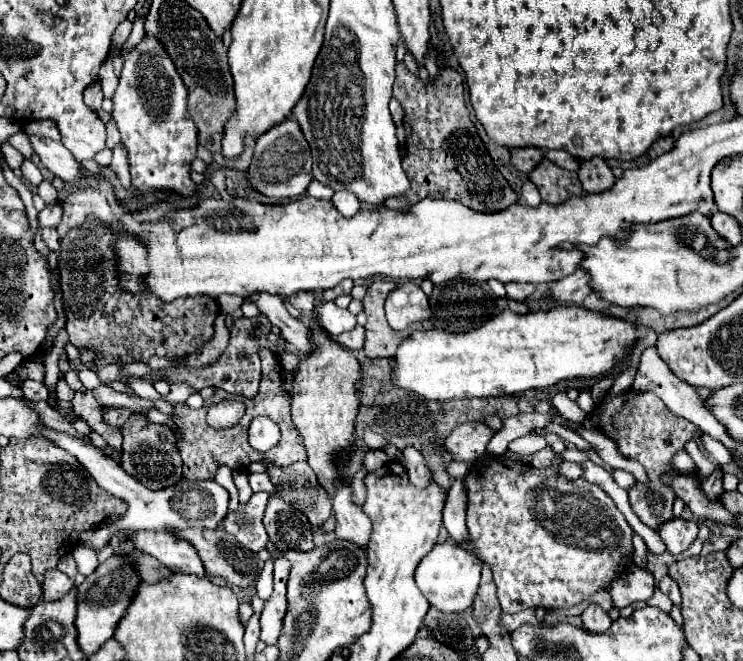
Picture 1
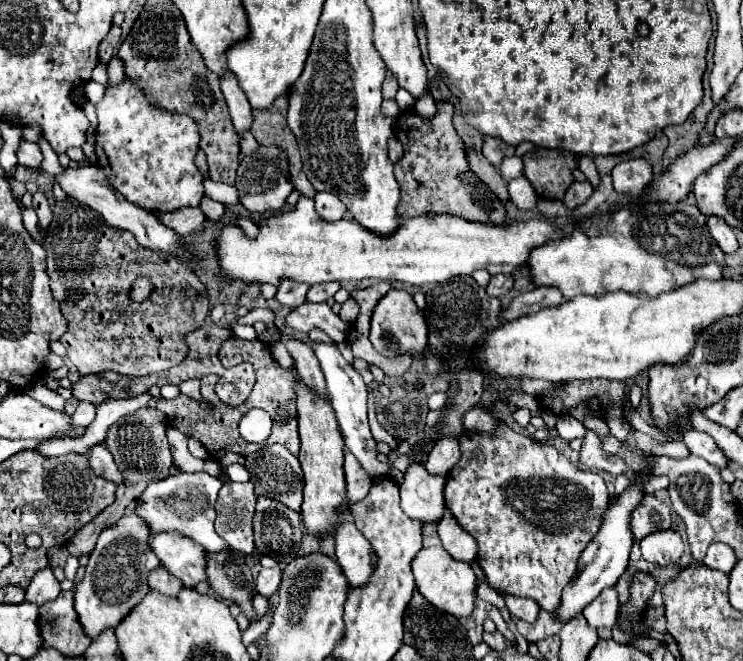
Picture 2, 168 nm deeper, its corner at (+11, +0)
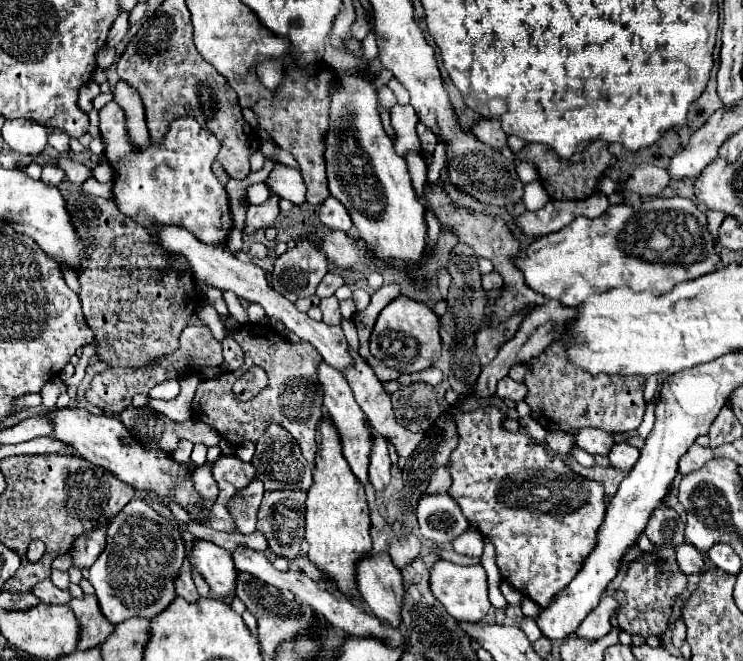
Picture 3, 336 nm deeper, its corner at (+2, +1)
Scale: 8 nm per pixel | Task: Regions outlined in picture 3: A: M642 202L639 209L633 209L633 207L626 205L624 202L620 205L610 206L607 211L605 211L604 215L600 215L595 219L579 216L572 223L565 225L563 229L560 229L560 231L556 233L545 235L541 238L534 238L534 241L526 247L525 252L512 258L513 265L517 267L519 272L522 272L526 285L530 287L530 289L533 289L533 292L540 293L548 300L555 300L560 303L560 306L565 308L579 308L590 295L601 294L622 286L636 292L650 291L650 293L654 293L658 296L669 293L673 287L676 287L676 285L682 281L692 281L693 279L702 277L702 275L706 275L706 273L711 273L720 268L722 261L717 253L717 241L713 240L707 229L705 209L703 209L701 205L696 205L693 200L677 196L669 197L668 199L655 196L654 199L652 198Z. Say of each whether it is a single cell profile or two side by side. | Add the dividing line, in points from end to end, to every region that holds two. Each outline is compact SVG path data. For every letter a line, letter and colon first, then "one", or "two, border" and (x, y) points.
A: one

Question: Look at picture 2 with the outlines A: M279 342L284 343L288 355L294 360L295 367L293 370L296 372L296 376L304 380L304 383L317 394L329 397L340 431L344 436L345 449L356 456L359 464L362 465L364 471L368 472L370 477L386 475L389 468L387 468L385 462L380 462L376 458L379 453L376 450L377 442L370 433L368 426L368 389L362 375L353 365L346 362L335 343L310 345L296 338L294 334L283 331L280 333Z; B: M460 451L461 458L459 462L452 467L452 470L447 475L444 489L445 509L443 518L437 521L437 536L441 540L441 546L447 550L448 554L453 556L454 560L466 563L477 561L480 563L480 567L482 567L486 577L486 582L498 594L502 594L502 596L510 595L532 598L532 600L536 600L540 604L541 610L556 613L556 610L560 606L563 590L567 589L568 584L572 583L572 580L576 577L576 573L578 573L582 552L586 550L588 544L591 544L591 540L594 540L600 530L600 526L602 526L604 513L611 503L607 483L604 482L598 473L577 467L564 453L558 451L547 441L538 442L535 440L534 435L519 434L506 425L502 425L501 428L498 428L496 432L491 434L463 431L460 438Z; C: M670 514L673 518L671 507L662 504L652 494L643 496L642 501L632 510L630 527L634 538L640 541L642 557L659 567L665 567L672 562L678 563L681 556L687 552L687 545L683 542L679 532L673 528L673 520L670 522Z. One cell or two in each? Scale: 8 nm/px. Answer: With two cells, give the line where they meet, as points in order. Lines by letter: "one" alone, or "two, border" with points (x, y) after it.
A: two, border (313, 345), (312, 350), (319, 362), (324, 378), (324, 387), (328, 395)
B: two, border (445, 507), (453, 515), (457, 523), (475, 541), (477, 560)
C: two, border (672, 527), (652, 531), (640, 541)

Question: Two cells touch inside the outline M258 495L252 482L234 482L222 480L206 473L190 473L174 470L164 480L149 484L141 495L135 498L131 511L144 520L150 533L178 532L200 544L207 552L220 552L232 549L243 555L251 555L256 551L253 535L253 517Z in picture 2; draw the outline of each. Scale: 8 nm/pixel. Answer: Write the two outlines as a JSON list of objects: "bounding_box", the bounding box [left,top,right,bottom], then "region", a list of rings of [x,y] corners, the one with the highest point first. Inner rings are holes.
[{"bounding_box":[131,470,229,552],"region":[[[174,470],[164,480],[149,484],[141,495],[135,498],[131,511],[144,520],[150,533],[178,532],[200,544],[207,552],[229,549],[215,529],[215,505],[223,480],[206,473],[190,473]]]},{"bounding_box":[215,480,258,555],"region":[[[223,480],[215,505],[215,529],[229,549],[243,555],[256,551],[253,517],[258,495],[252,482]]]}]

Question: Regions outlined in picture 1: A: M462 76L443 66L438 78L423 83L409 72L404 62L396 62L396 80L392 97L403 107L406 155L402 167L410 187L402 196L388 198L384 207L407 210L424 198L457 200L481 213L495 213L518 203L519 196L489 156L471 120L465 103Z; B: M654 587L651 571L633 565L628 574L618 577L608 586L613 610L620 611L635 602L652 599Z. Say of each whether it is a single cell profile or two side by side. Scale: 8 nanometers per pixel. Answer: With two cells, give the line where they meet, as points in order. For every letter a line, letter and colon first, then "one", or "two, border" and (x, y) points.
A: one
B: one

